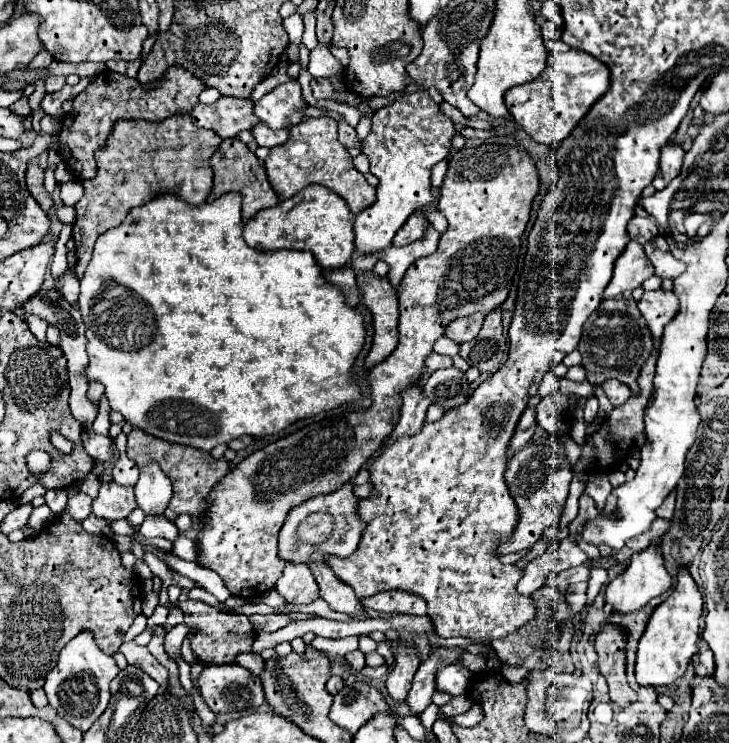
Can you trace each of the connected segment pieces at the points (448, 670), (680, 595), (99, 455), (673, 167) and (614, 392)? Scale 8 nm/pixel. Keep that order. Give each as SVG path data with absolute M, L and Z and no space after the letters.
M446 665L436 673L436 691L448 693L452 697L464 695L468 689L470 671L462 665Z
M680 569L674 591L664 603L660 603L654 609L646 633L640 639L636 655L636 681L640 685L668 687L686 673L690 659L698 653L700 615L702 615L702 595L690 573Z
M92 427L82 429L82 447L86 453L100 463L106 463L112 457L112 441L110 437L102 437L92 431Z
M666 145L662 149L662 155L660 155L660 167L658 167L658 175L666 185L678 177L680 173L680 167L682 167L682 159L684 159L684 151L682 147L670 147Z
M606 381L606 383L602 383L602 389L606 391L606 395L610 397L610 401L614 405L622 405L632 395L630 387L624 385L624 383L620 383L620 381Z

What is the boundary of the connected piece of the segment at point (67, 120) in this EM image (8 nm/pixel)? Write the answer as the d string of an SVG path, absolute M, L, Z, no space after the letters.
M170 67L162 75L162 85L156 91L144 91L138 79L128 79L118 73L100 73L74 101L72 113L64 115L60 131L60 157L78 179L92 179L96 175L94 151L104 145L112 125L118 119L146 119L162 121L172 115L190 113L198 103L204 83L182 67Z

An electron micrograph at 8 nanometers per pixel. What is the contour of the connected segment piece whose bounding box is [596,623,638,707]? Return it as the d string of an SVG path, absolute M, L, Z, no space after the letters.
M604 623L596 635L598 669L608 681L610 699L620 707L634 703L638 697L626 681L626 641L628 631L612 623Z

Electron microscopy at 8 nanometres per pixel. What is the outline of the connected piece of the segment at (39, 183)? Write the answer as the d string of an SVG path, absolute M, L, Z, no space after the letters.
M30 165L28 167L28 171L26 171L26 185L28 185L32 197L42 205L42 209L50 211L54 201L52 201L52 197L44 189L44 171L38 165Z

